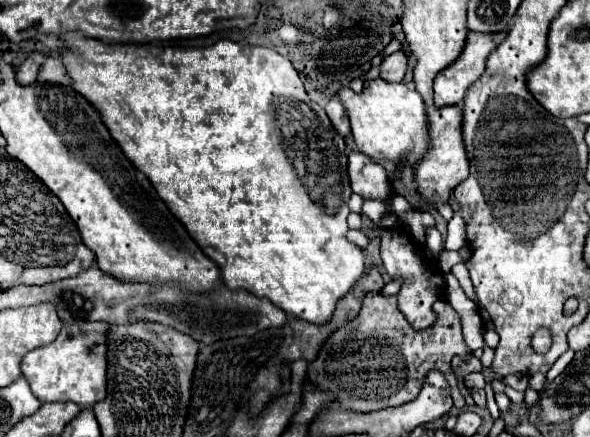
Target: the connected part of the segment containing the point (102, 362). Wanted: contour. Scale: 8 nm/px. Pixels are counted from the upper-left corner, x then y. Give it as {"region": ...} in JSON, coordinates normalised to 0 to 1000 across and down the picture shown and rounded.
{"region":[[[139,737],[108,746],[98,773],[71,796],[47,805],[37,824],[37,860],[68,920],[129,920],[139,934],[159,929],[180,911],[180,783],[176,737]]]}

